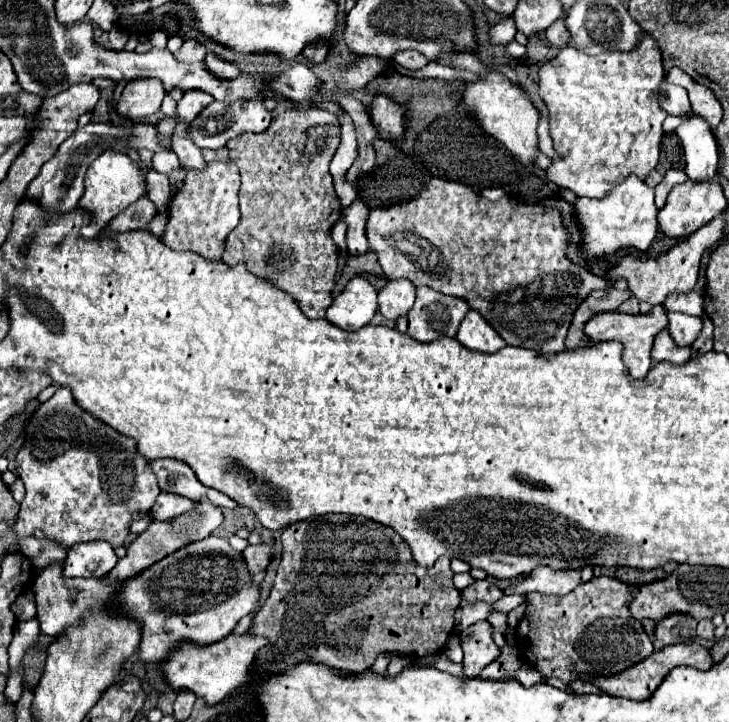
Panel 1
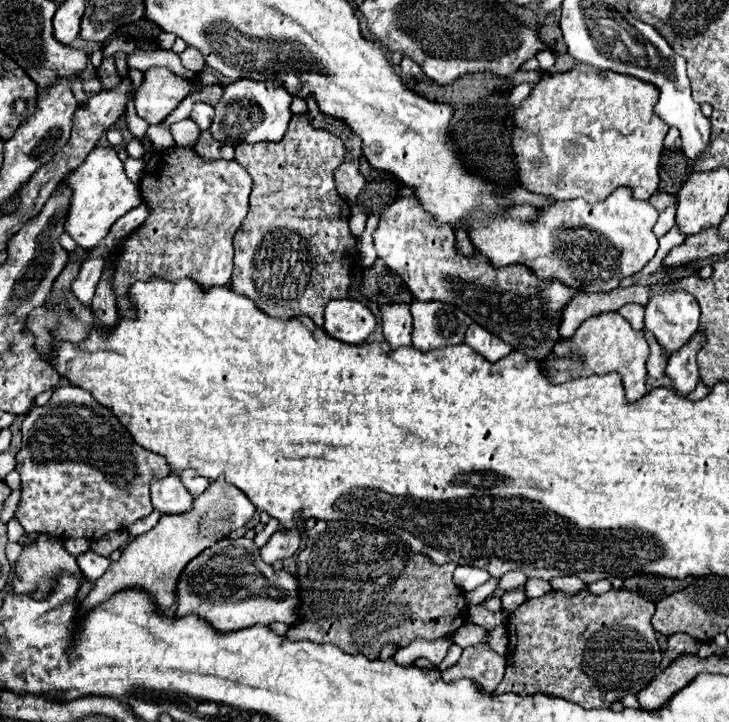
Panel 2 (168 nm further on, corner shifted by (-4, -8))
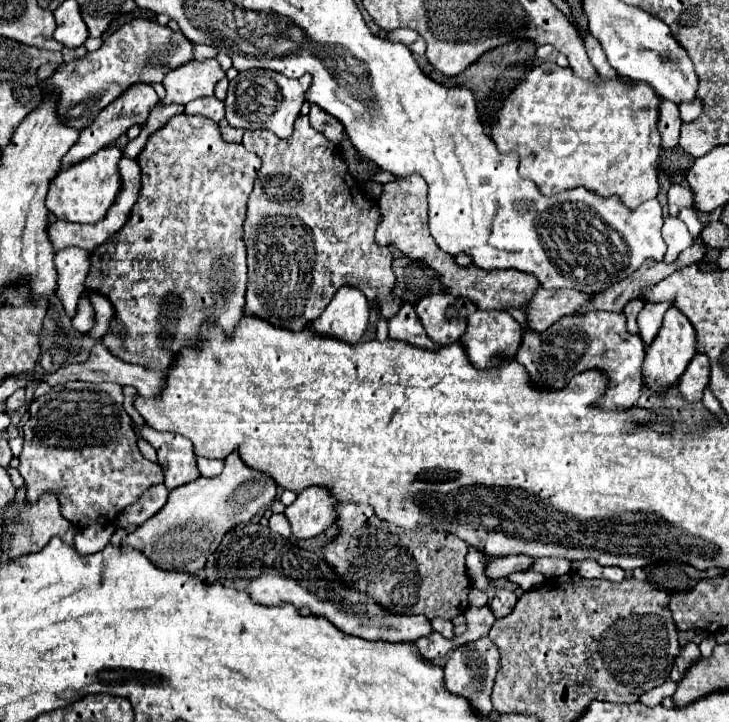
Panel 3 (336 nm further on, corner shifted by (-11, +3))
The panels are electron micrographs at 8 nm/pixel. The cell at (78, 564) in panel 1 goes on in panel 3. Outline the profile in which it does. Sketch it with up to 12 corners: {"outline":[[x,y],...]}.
{"outline":[[92,525],[76,533],[74,549],[80,555],[102,551],[114,525]]}

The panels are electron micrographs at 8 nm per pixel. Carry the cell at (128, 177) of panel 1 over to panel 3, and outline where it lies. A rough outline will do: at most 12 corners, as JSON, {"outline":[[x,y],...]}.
{"outline":[[100,149],[50,181],[48,211],[102,221],[122,189],[122,149]]}

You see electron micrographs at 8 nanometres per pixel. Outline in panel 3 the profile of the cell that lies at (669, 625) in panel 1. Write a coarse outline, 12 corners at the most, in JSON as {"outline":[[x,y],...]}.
{"outline":[[686,643],[674,659],[670,679],[680,677],[696,659],[700,649],[696,643]]}

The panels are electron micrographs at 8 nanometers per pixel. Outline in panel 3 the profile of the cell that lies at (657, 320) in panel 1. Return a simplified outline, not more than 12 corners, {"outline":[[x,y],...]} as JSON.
{"outline":[[624,313],[564,317],[524,333],[516,359],[562,389],[608,373],[598,407],[628,409],[644,387],[644,341]]}

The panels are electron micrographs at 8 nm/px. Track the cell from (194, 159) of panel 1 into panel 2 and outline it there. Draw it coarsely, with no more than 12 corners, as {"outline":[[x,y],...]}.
{"outline":[[191,118],[175,122],[171,134],[177,144],[193,146],[199,128]]}

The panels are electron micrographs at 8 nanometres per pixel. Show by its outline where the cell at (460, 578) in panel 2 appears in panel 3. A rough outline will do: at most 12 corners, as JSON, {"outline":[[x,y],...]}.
{"outline":[[516,572],[508,580],[526,592],[540,587],[544,575],[534,572]]}

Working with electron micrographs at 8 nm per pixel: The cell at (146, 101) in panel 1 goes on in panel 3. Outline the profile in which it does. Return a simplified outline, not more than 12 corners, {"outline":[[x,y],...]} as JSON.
{"outline":[[216,59],[188,61],[164,77],[162,105],[214,95]]}

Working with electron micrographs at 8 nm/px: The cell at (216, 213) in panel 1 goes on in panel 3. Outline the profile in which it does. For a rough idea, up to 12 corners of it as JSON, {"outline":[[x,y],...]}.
{"outline":[[174,115],[86,289],[164,371],[200,321],[232,333],[262,161]]}

